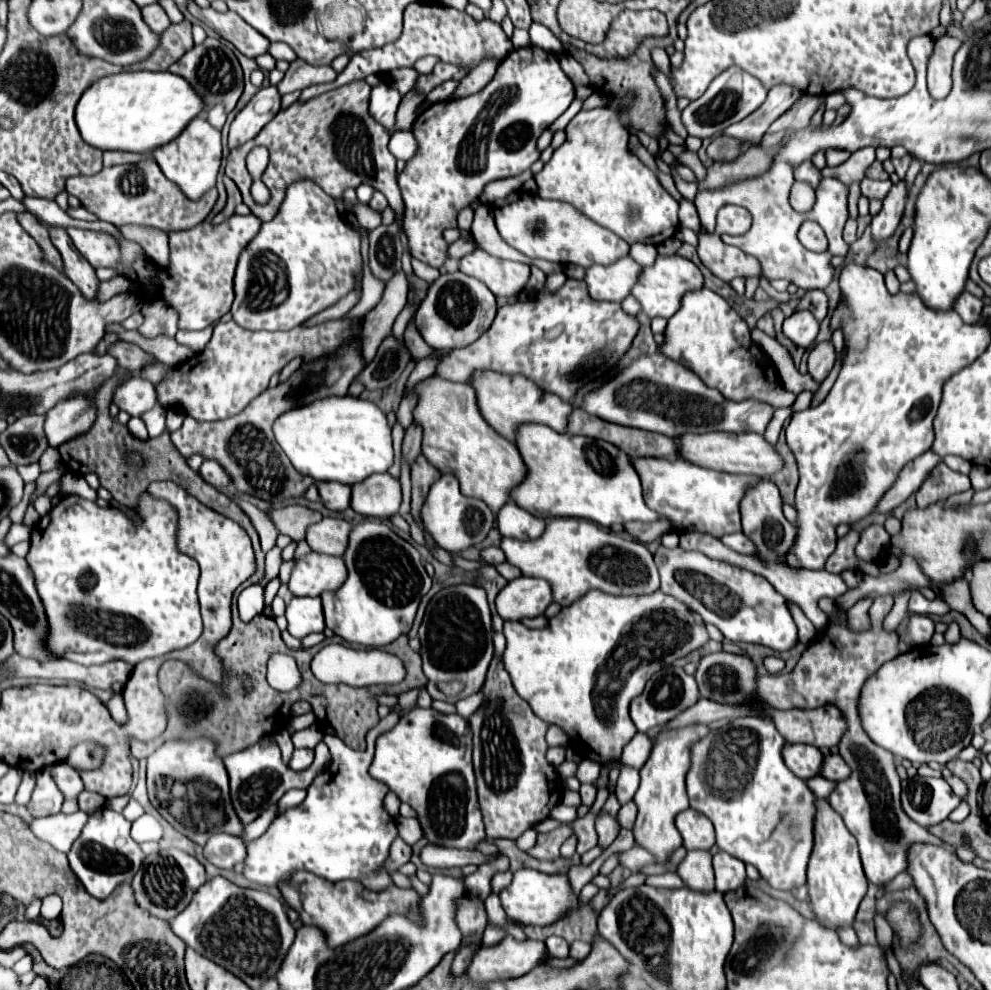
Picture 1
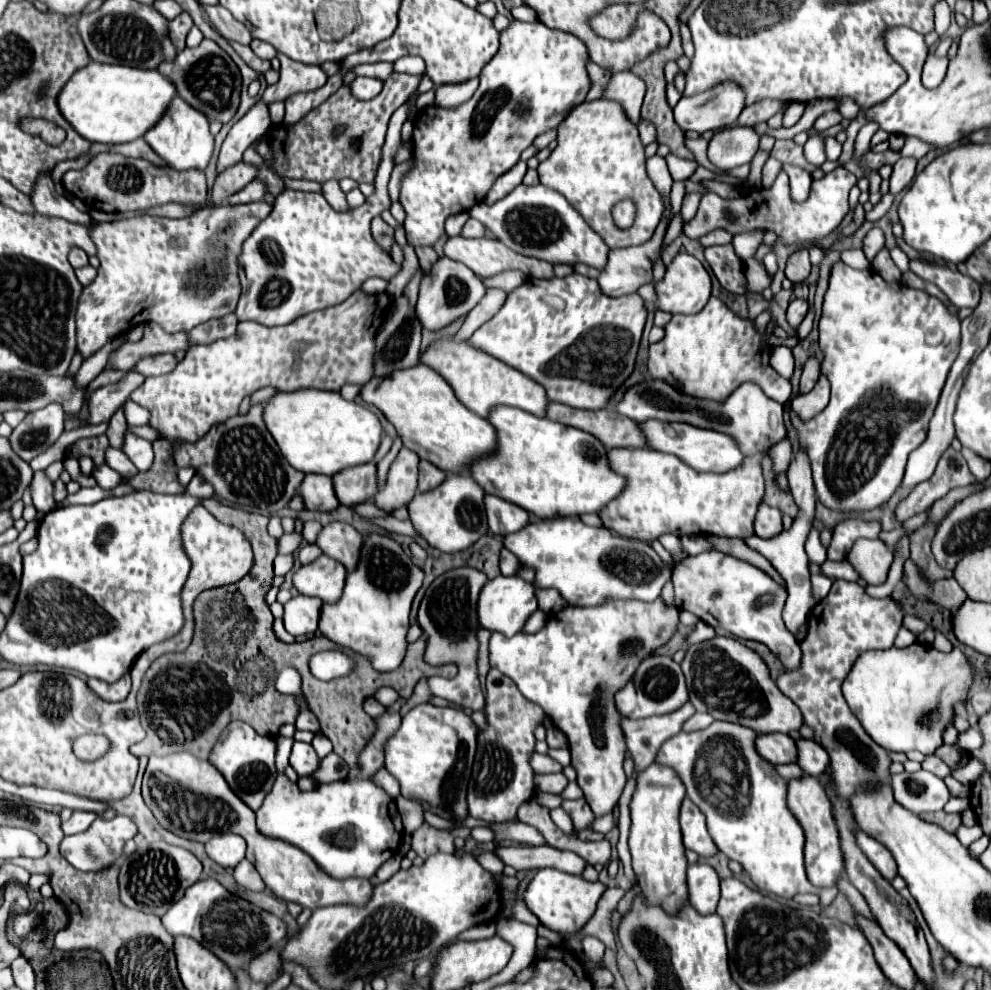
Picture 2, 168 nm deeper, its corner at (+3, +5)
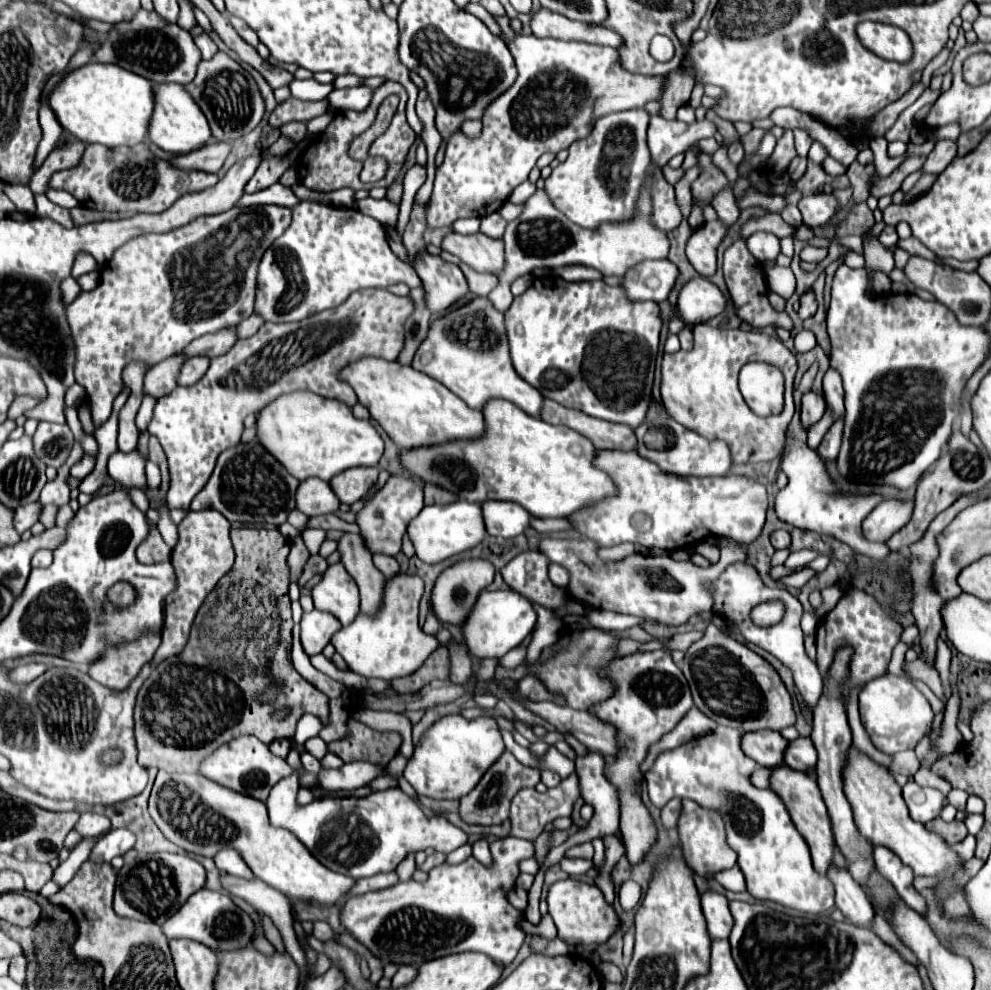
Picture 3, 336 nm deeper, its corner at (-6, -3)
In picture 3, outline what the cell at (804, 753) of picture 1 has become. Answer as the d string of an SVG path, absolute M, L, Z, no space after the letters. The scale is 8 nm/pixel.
M749 731L743 733L741 747L745 755L755 759L763 767L775 767L783 763L783 751L787 747L787 739L783 739L775 731Z

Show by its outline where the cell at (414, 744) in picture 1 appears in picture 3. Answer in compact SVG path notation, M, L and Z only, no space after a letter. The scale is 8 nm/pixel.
M447 715L435 721L421 737L403 775L417 793L435 799L459 799L479 783L483 773L503 755L503 751L505 743L493 717L465 719L463 715Z

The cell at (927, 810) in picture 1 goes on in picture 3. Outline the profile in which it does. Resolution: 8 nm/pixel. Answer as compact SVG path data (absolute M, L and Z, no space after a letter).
M913 779L903 787L903 799L909 807L909 815L919 823L935 819L943 807L943 795L937 789L919 787Z

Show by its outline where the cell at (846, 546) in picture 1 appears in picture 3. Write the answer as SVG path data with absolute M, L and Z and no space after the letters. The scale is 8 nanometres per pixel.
M887 499L867 515L867 519L863 521L863 533L869 541L883 543L901 527L905 527L905 523L909 523L911 517L913 517L913 501Z

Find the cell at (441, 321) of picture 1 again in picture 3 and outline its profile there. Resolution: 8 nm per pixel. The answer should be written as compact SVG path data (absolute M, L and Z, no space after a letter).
M421 249L415 255L413 267L427 291L427 307L431 313L443 313L469 291L463 271L457 265L427 253L427 249Z

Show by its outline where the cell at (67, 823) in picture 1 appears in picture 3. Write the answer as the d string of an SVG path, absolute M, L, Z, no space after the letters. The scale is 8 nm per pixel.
M81 813L79 821L75 823L75 831L81 835L81 837L91 837L91 835L99 835L99 833L105 833L111 829L111 823L105 815L99 815L99 813Z

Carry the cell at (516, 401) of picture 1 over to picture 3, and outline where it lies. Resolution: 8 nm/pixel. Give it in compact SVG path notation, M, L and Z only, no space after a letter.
M473 297L463 307L437 317L429 327L425 343L417 349L411 367L443 383L473 409L483 409L489 399L507 399L535 417L543 405L541 393L513 371L503 315L487 297Z

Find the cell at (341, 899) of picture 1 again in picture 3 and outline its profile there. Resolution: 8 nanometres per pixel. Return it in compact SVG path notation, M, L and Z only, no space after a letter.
M199 773L193 775L179 775L181 785L185 785L203 805L179 805L177 811L167 811L163 797L159 797L161 787L155 785L149 799L149 813L161 833L181 849L205 857L213 857L223 847L233 847L235 851L243 853L245 863L251 867L253 875L269 887L285 893L289 899L307 901L321 907L329 907L345 899L347 891L353 887L355 879L345 877L341 873L329 871L323 867L307 847L291 833L281 827L273 827L267 817L267 807L263 801L241 795L227 787L221 787Z

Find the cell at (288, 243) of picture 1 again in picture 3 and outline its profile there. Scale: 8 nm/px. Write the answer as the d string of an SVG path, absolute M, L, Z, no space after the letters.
M301 201L293 207L293 221L289 229L273 243L259 265L257 275L257 303L255 311L271 323L287 323L287 321L301 321L313 313L323 309L331 309L341 305L353 291L365 287L389 287L393 283L405 283L411 289L421 285L415 269L409 263L403 263L391 251L387 243L387 235L383 225L373 219L361 215L357 209L345 207L331 207L325 203Z

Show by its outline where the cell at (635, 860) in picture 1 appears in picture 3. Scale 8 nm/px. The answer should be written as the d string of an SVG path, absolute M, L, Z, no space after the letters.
M581 843L573 849L569 849L565 853L565 857L583 857L583 859L591 859L593 857L593 845L591 843Z

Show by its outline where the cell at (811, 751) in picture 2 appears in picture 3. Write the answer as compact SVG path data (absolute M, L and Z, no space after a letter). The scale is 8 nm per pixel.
M797 737L795 741L789 741L789 747L785 749L785 765L797 771L805 771L815 763L817 763L817 751L809 737Z

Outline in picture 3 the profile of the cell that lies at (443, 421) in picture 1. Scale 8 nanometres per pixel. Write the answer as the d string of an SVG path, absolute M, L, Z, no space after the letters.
M357 359L357 363L349 363L349 367L341 371L341 379L353 387L359 403L369 409L371 417L385 429L397 447L409 449L437 445L449 439L473 439L485 429L481 411L467 407L457 395L429 375L397 361Z

